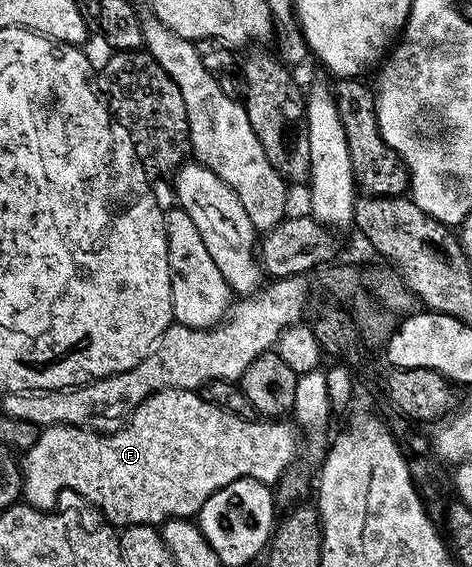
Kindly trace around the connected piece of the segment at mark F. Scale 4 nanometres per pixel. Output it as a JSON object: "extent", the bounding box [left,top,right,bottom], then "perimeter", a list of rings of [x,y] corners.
{"extent":[21,390,299,528],"perimeter":[[[161,390],[145,398],[125,425],[113,432],[99,432],[84,426],[46,426],[36,444],[25,451],[21,463],[24,479],[21,497],[38,510],[53,511],[54,497],[61,490],[71,490],[87,498],[90,501],[87,503],[115,528],[161,524],[172,518],[193,519],[217,490],[236,480],[251,478],[267,484],[282,481],[298,454],[299,431],[287,422],[242,417],[207,402],[193,390]]]}

